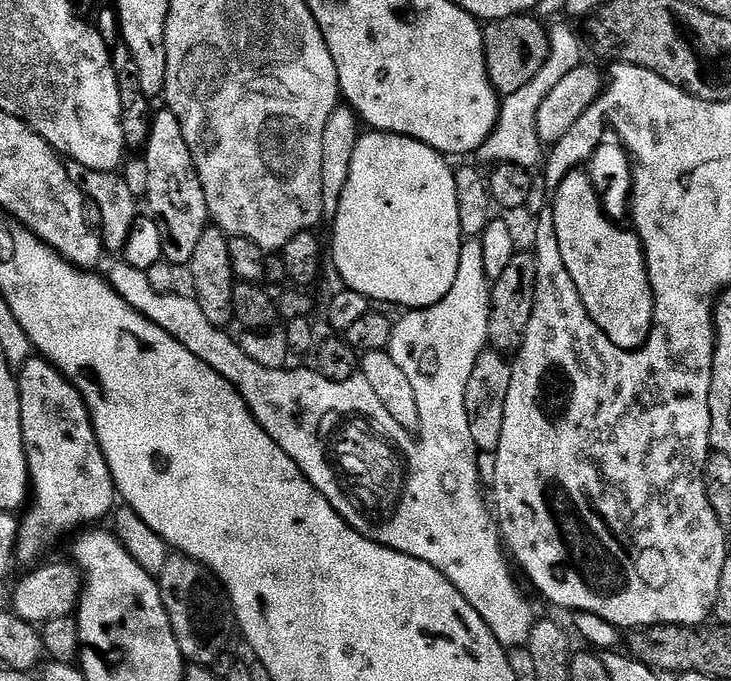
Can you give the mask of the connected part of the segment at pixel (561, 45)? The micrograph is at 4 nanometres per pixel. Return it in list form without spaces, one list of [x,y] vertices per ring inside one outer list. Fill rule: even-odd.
[[[564,22],[556,23],[548,30],[548,46],[550,54],[547,56],[547,62],[543,64],[542,70],[535,75],[533,80],[528,82],[526,86],[522,86],[522,90],[516,91],[514,95],[505,96],[501,101],[500,116],[497,120],[495,130],[491,134],[491,138],[486,141],[476,153],[476,158],[486,164],[512,164],[512,156],[504,156],[506,150],[510,148],[510,138],[518,138],[520,132],[524,130],[524,124],[528,122],[536,123],[536,111],[543,104],[545,98],[553,90],[554,86],[558,84],[566,76],[572,72],[577,71],[581,65],[582,48],[577,36],[573,30]]]

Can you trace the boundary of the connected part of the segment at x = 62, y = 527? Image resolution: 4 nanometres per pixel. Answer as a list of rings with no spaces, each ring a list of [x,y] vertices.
[[[33,358],[24,363],[24,367],[18,376],[18,387],[20,390],[20,421],[22,422],[22,438],[24,439],[24,453],[28,459],[28,474],[30,477],[30,489],[36,495],[36,505],[28,512],[24,524],[18,528],[18,556],[24,560],[36,560],[40,551],[47,544],[63,538],[67,532],[75,528],[87,529],[89,526],[96,526],[99,520],[104,520],[113,515],[118,504],[118,493],[116,484],[112,481],[112,475],[108,469],[106,458],[97,455],[95,451],[88,449],[84,440],[75,440],[70,433],[64,429],[60,421],[60,412],[64,408],[64,392],[54,385],[48,384],[45,388],[35,388],[34,385],[44,376],[44,371],[49,371],[50,365],[43,358]]]

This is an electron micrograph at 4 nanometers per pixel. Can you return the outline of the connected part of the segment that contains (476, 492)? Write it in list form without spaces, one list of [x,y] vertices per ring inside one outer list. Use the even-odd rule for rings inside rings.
[[[450,294],[444,300],[440,300],[437,306],[442,308],[442,318],[438,318],[433,308],[416,310],[405,315],[408,317],[401,324],[399,321],[392,330],[390,353],[398,366],[399,375],[405,377],[414,394],[414,401],[417,402],[421,460],[417,463],[416,477],[411,483],[410,491],[404,494],[403,500],[396,506],[400,519],[393,519],[391,527],[383,531],[382,540],[388,540],[390,548],[411,556],[413,560],[421,560],[437,568],[482,619],[495,622],[503,612],[508,612],[512,608],[516,640],[520,646],[524,646],[527,645],[532,633],[534,615],[532,616],[531,610],[528,609],[522,593],[514,593],[512,600],[508,597],[516,588],[512,578],[513,569],[506,559],[506,549],[493,513],[489,509],[488,512],[484,509],[484,500],[480,497],[480,468],[476,465],[478,450],[472,441],[470,422],[466,414],[466,386],[470,382],[470,374],[474,374],[474,366],[480,355],[486,350],[488,322],[462,320],[462,316],[470,316],[472,312],[452,312],[468,304],[460,302],[458,306],[458,301]]]

